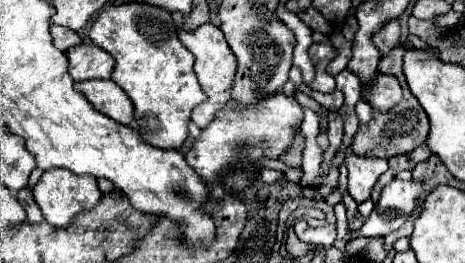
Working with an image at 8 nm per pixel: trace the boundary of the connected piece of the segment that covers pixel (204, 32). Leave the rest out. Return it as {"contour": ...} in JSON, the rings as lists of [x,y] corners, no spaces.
{"contour":[[[202,24],[202,26],[198,26],[192,32],[180,30],[178,38],[196,56],[194,72],[198,76],[198,82],[200,82],[204,94],[208,96],[202,104],[198,104],[192,110],[192,122],[202,130],[216,116],[216,112],[222,110],[226,106],[226,102],[230,100],[232,84],[234,84],[234,74],[236,74],[236,58],[234,58],[234,52],[230,50],[230,46],[226,44],[222,30],[218,26],[214,26],[214,24]]]}

